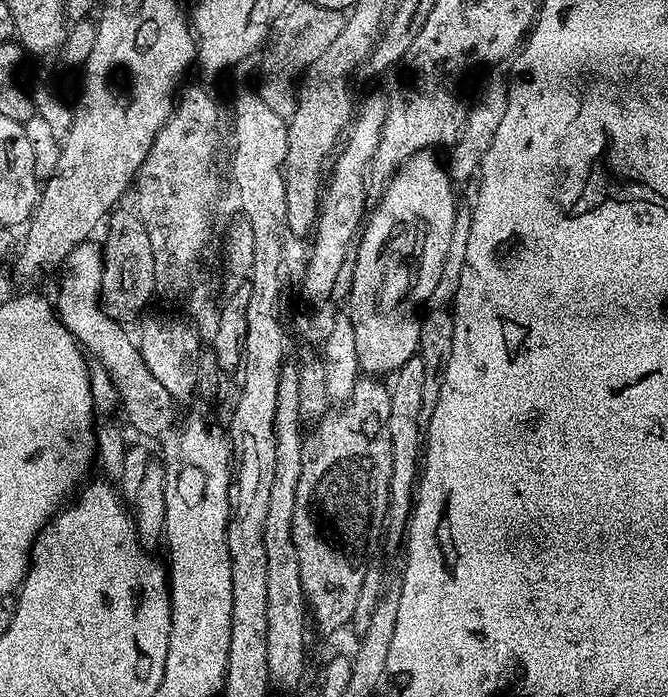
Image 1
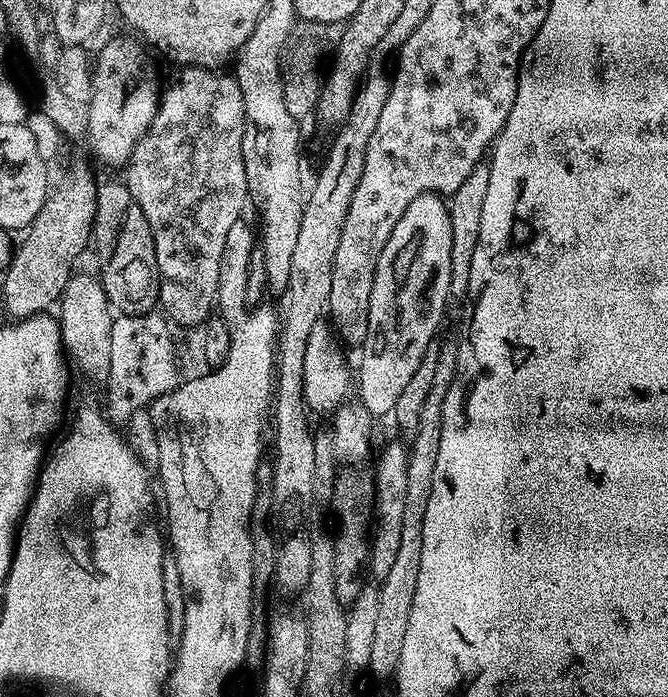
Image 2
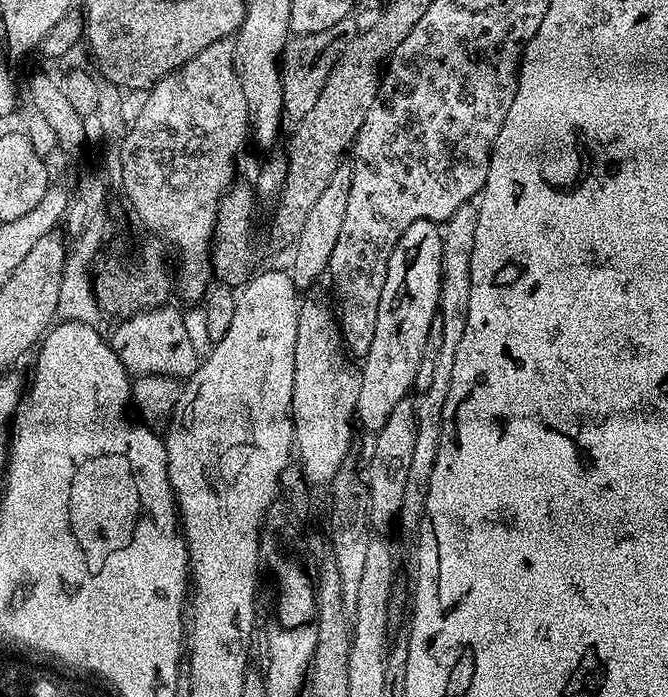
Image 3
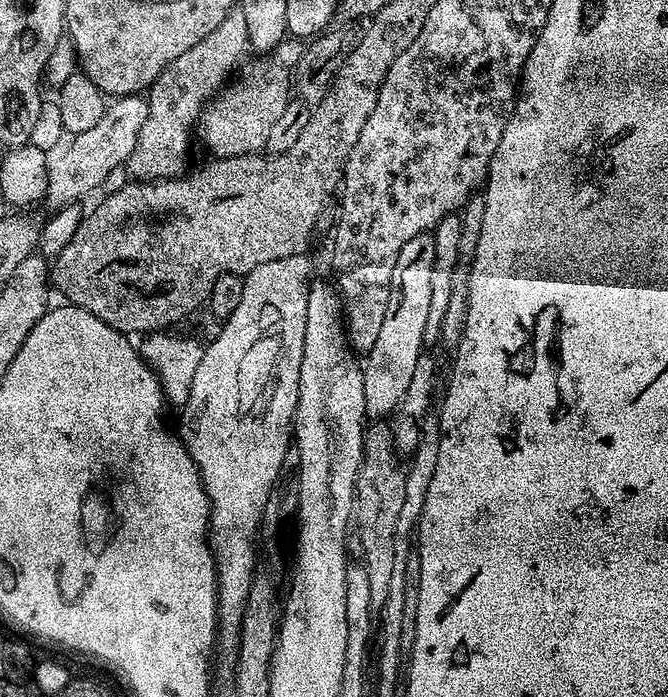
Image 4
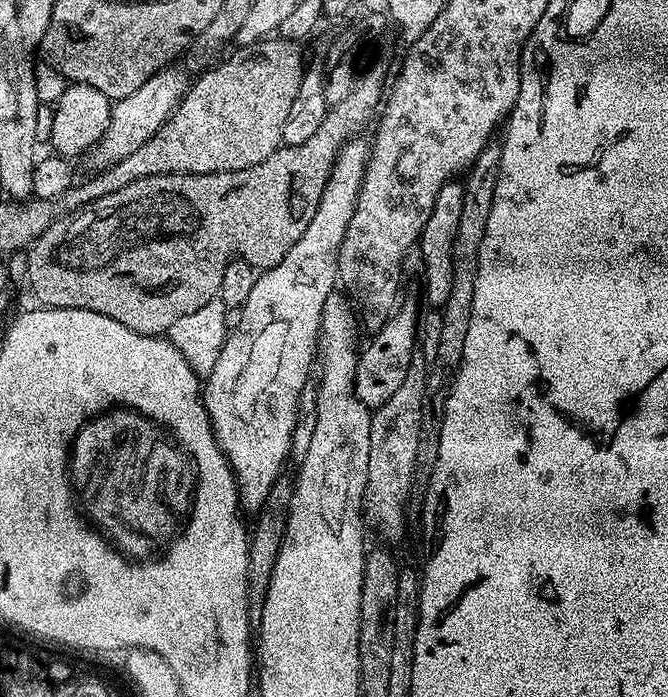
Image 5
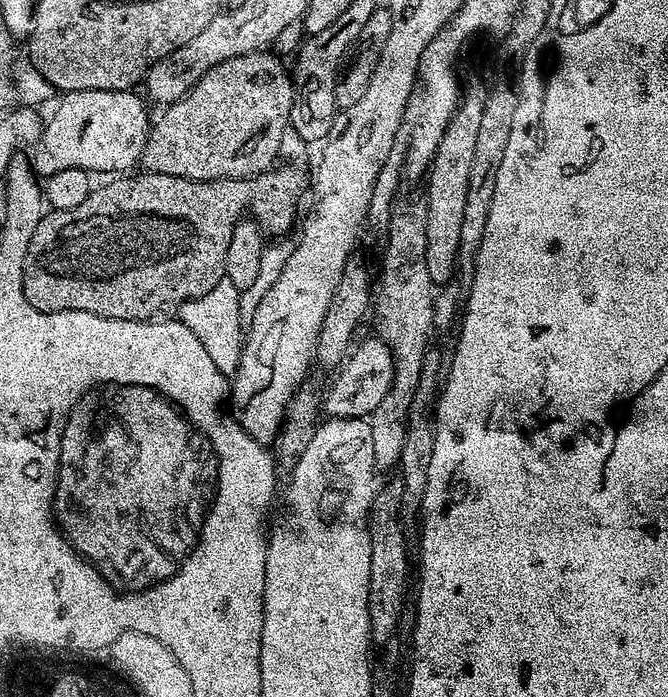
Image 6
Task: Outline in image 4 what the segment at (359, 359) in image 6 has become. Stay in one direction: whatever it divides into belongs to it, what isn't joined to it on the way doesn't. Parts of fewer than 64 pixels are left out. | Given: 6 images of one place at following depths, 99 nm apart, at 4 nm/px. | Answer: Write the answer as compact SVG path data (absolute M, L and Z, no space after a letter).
M423 232L398 254L398 266L394 266L392 293L386 306L386 322L378 333L378 342L366 353L364 370L364 411L372 418L388 418L402 402L406 388L413 377L414 366L425 351L426 317L430 311L430 270L434 267L434 238Z

